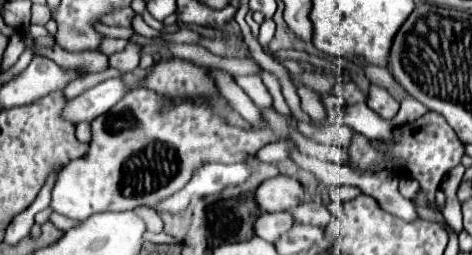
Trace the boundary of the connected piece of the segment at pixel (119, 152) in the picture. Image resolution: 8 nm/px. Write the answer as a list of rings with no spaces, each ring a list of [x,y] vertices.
[[[135,87],[113,109],[109,109],[109,113],[99,115],[97,119],[91,121],[93,139],[89,143],[89,153],[81,159],[71,161],[59,171],[49,207],[55,213],[61,213],[75,221],[85,221],[93,213],[101,213],[101,211],[129,211],[143,205],[151,207],[159,203],[161,199],[183,189],[189,177],[193,175],[193,169],[197,169],[201,161],[221,161],[221,163],[245,161],[247,157],[255,157],[261,147],[291,137],[293,117],[285,117],[273,107],[261,109],[261,117],[263,117],[265,127],[241,129],[241,127],[229,125],[205,101],[199,101],[199,99],[171,101],[151,89]]]

